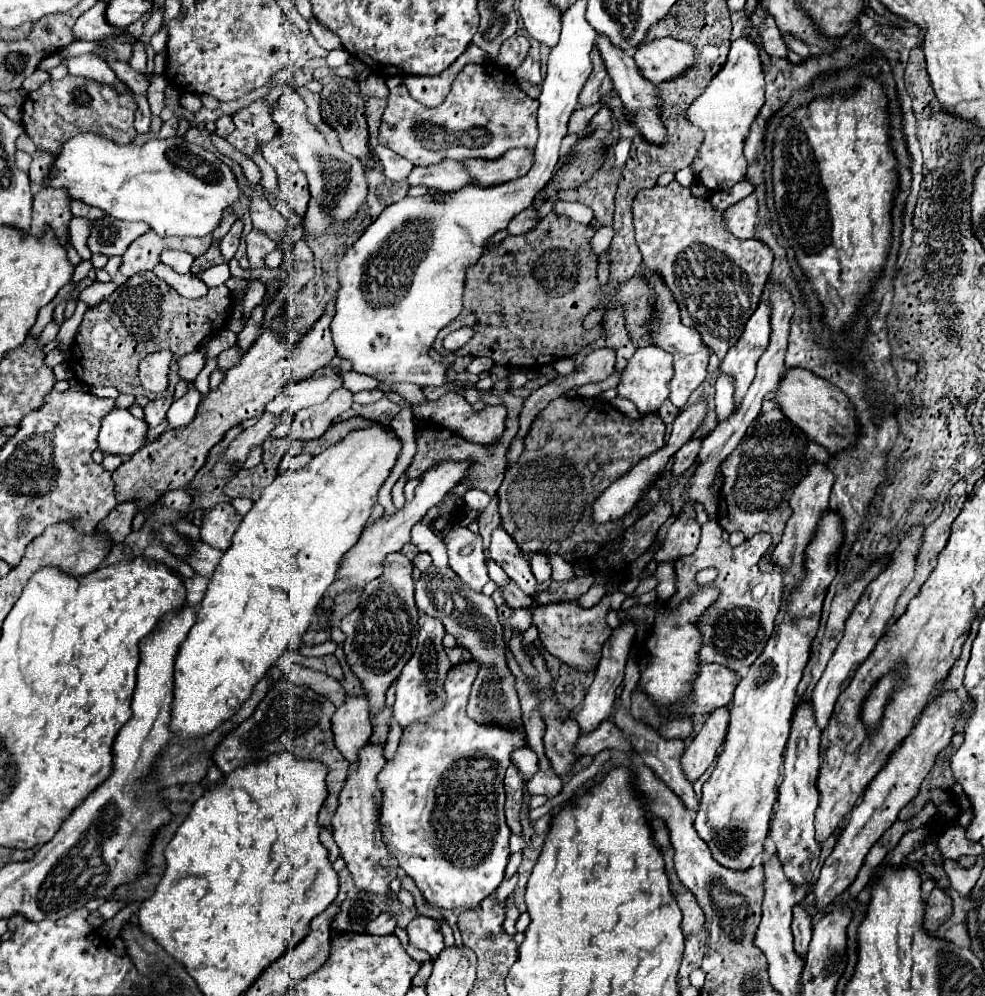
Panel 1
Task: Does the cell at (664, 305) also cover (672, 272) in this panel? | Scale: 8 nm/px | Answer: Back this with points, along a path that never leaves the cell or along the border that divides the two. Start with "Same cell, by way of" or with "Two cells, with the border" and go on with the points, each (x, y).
Two cells, with the border (650, 273), (656, 272), (662, 276), (664, 283), (668, 284), (668, 289), (670, 289), (676, 303), (680, 306), (682, 323), (692, 326), (696, 330)

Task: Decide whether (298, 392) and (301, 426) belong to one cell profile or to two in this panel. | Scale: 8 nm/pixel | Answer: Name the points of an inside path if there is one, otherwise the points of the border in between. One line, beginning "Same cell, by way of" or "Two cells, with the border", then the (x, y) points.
Two cells, with the border (292, 415), (296, 414), (300, 409), (323, 403), (336, 389), (343, 386)

